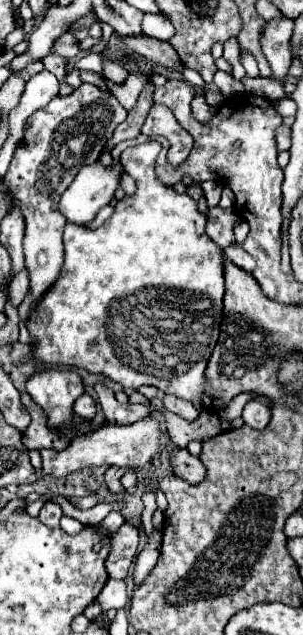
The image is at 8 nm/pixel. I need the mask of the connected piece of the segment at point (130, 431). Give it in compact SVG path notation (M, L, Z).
M145 417L143 421L131 423L131 425L105 425L97 431L91 431L87 435L75 437L75 441L71 441L71 445L63 451L55 451L55 449L39 449L41 451L41 459L43 459L43 471L53 475L53 477L63 477L71 471L77 471L81 467L99 467L99 465L117 465L123 469L133 469L137 475L141 473L141 469L151 463L153 455L159 451L159 439L161 439L161 425L155 417Z

